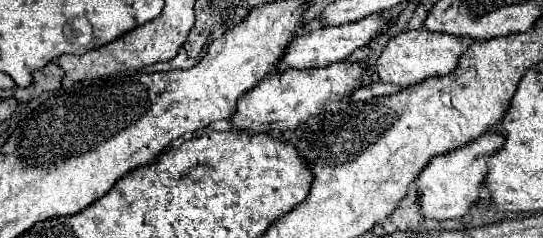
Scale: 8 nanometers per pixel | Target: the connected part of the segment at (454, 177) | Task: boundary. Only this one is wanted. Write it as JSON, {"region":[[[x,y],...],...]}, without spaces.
{"region":[[[484,133],[476,141],[450,151],[446,155],[434,157],[424,171],[418,175],[418,193],[424,217],[430,219],[456,219],[462,217],[472,205],[480,199],[480,187],[486,179],[486,159],[494,155],[504,145],[504,137],[500,133]]]}

